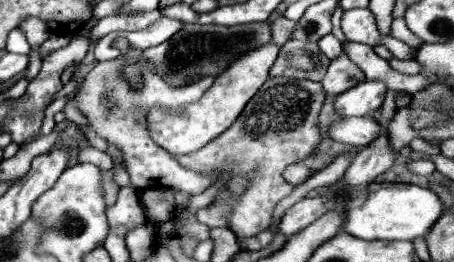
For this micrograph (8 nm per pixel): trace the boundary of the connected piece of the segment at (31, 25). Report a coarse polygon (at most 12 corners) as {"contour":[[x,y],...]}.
{"contour":[[26,19],[20,29],[28,43],[42,45],[48,25],[40,19]]}

